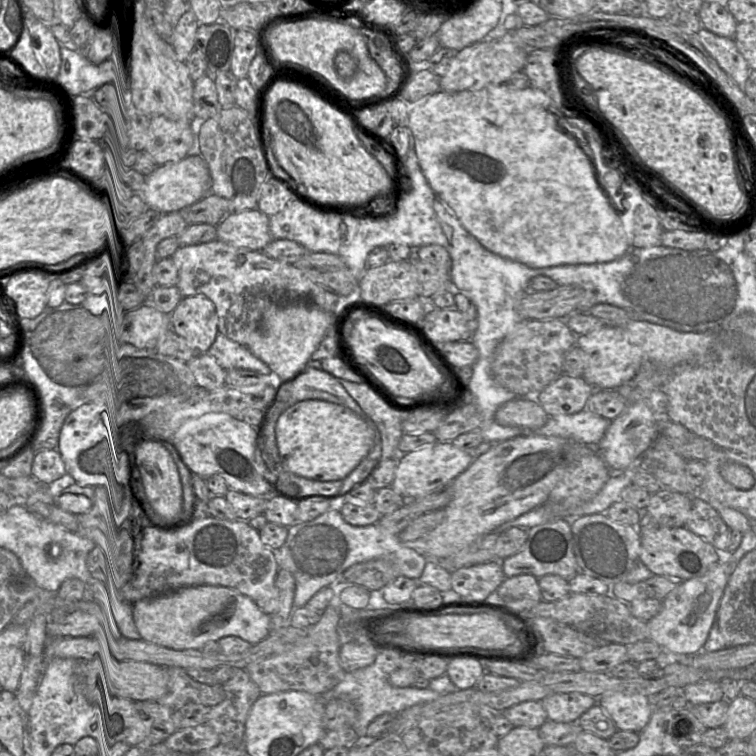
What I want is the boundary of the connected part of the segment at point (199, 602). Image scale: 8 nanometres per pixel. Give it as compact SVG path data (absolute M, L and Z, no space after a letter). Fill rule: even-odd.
M213 585L186 586L158 594L132 604L133 619L140 639L167 648L201 649L210 641L226 637L238 637L256 644L263 640L272 629L270 615L262 611L255 601L235 589Z

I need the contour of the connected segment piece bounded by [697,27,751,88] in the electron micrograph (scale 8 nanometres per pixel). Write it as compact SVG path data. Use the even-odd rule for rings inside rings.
M702 27L697 32L697 39L718 66L743 88L750 78L751 69L738 50L734 38L716 35Z

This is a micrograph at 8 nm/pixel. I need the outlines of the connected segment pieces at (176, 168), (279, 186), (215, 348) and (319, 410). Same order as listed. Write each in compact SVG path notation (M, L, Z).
M192 153L180 161L160 165L144 183L144 201L149 209L161 213L177 212L210 193L210 174L206 161Z
M275 177L267 180L262 188L257 209L268 216L282 211L292 201L305 202L304 194L293 177L281 181Z
M217 335L207 353L213 356L226 371L245 369L261 374L269 374L271 372L269 367L255 357L249 349L222 335Z
M300 400L299 402L294 403L286 410L284 410L276 421L275 426L275 435L276 435L276 442L279 454L282 457L283 463L285 468L300 477L304 477L307 479L312 479L315 481L323 481L323 482L330 482L330 481L338 481L338 480L347 480L350 478L352 471L355 470L368 456L371 449L373 448L376 442L376 429L374 426L366 419L365 415L361 412L360 406L358 405L358 410L353 408L349 405L342 406L339 404L333 404L330 402L325 402L325 400L316 401L316 400Z

